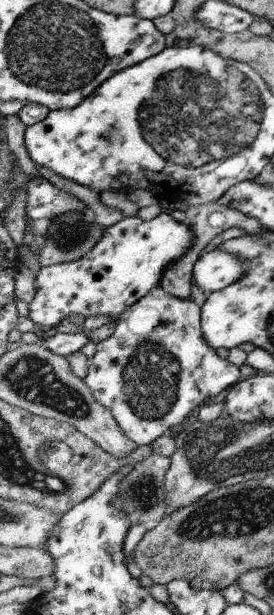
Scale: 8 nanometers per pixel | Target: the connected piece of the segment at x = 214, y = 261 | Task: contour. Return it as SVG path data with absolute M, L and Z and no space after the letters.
M212 245L200 253L194 262L191 271L192 283L207 295L234 283L243 271L241 258L216 249Z

